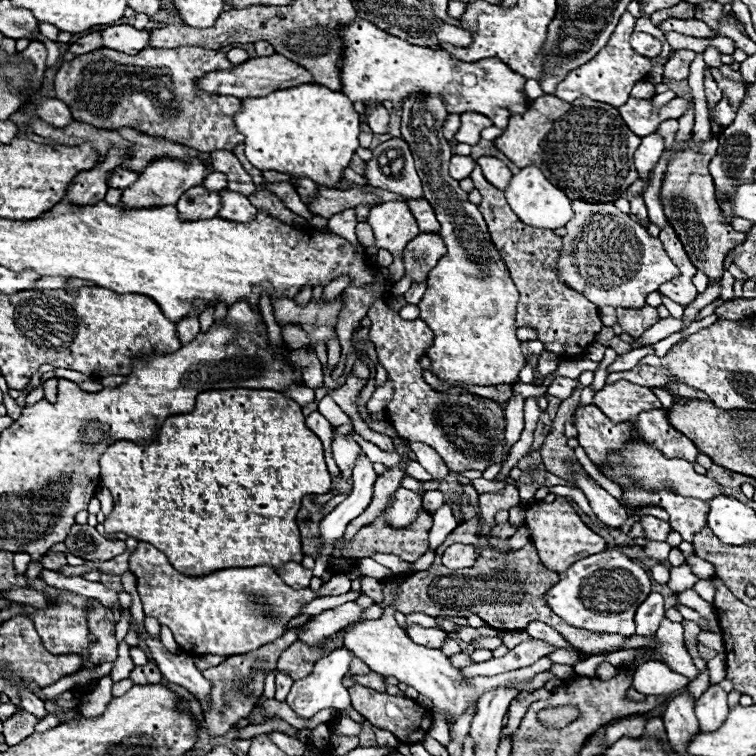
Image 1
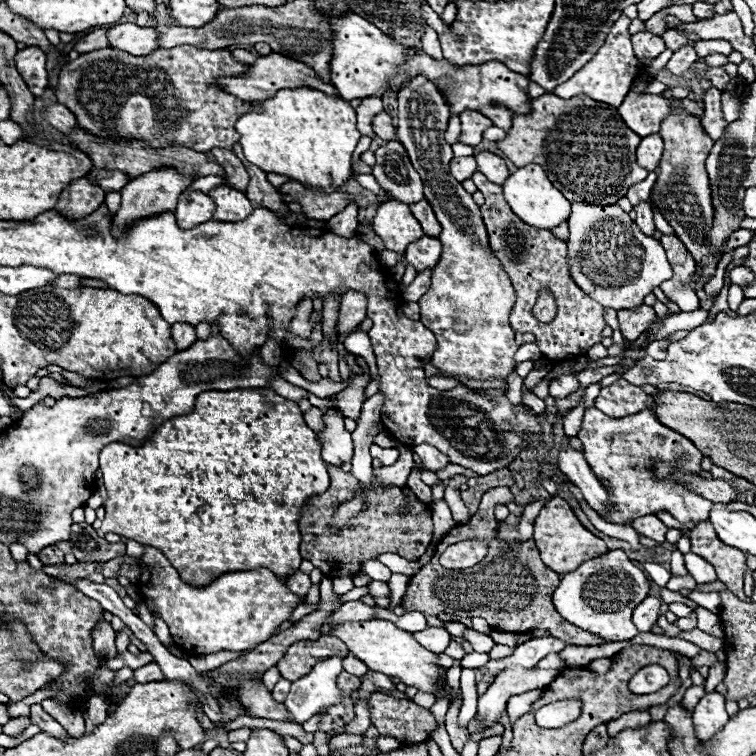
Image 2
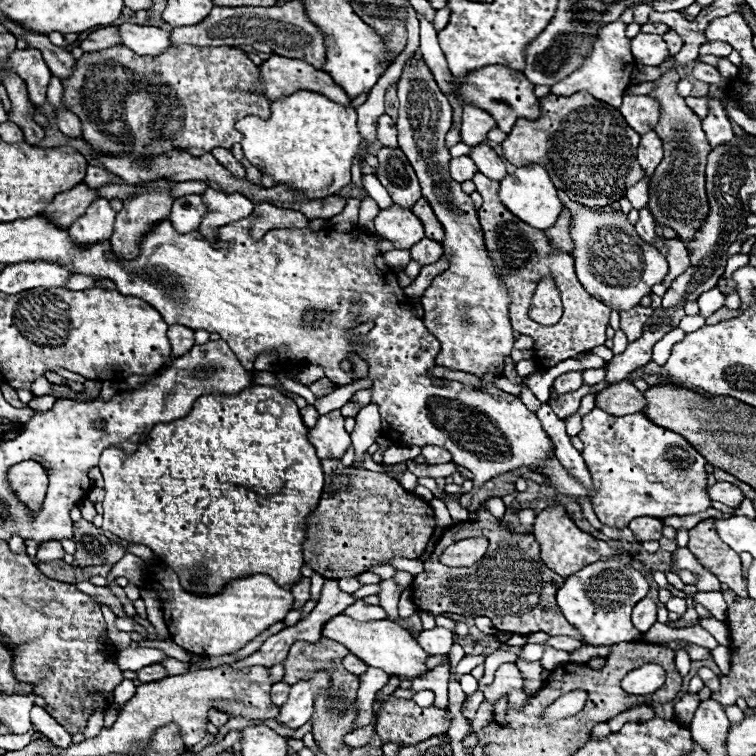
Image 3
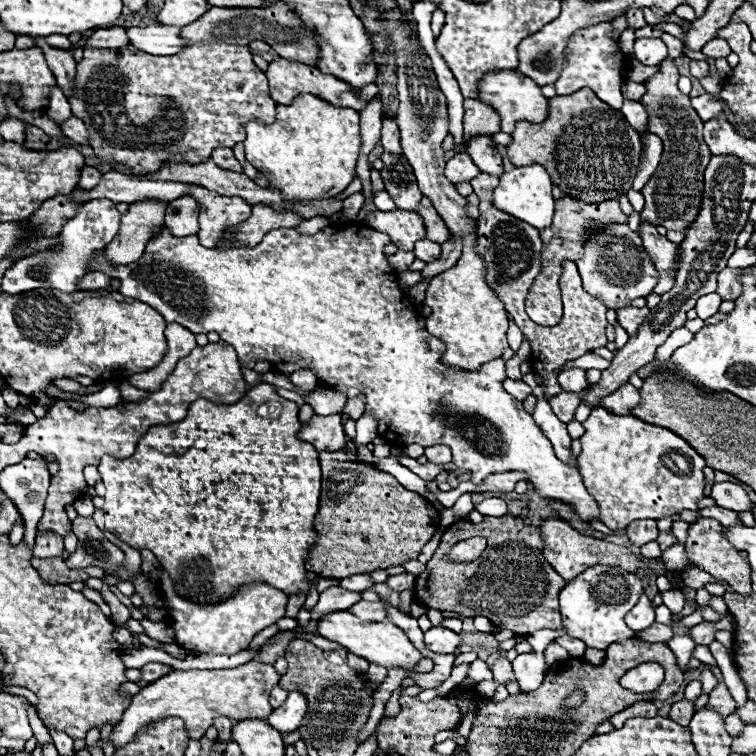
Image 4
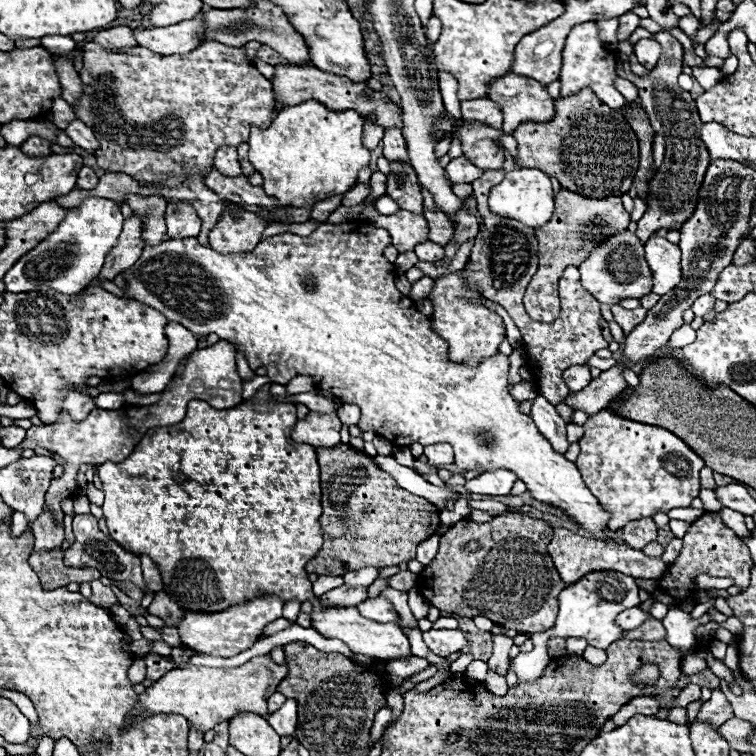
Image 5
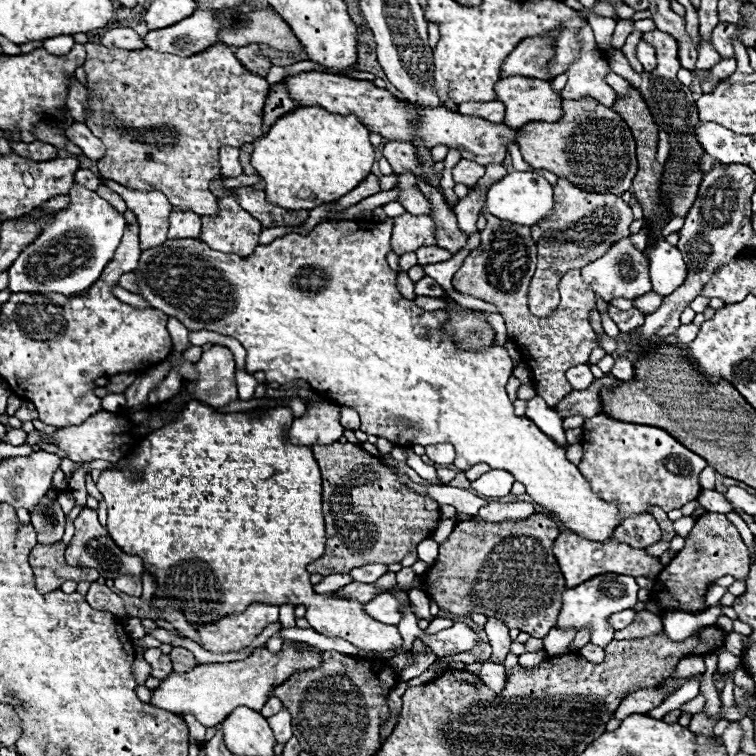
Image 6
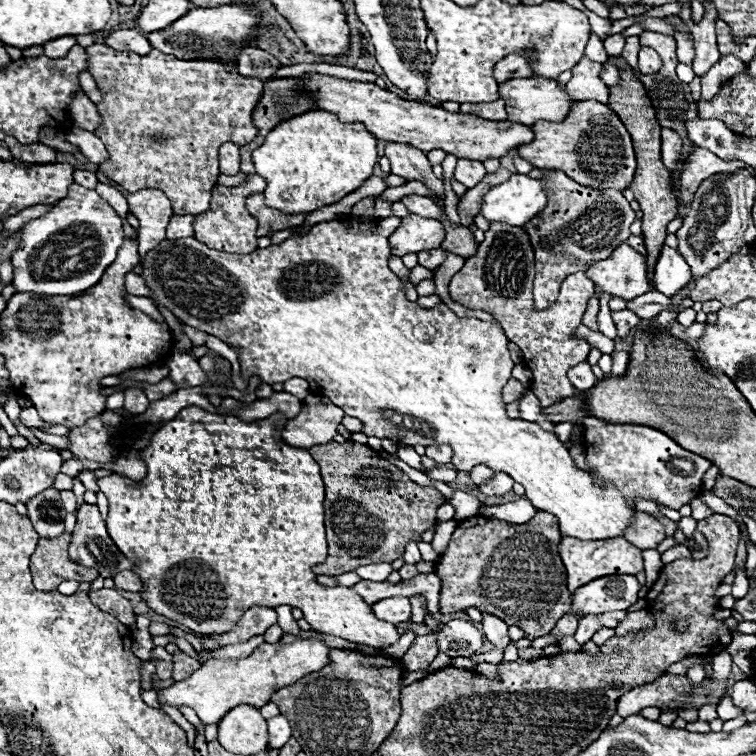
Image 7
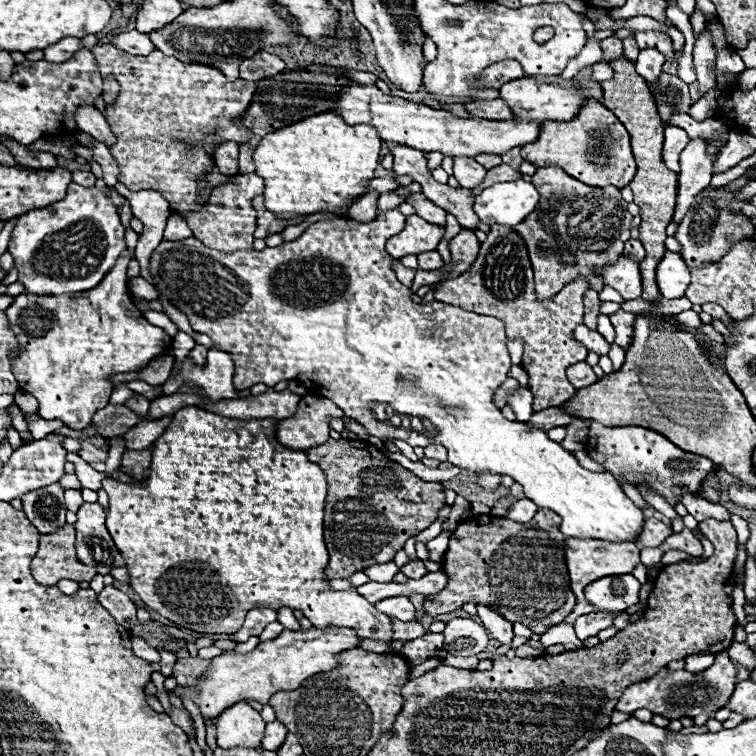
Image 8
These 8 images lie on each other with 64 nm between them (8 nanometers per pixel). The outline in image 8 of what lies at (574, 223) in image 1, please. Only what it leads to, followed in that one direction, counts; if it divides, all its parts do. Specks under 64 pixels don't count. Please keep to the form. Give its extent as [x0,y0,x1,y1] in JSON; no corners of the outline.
[598,256,642,300]

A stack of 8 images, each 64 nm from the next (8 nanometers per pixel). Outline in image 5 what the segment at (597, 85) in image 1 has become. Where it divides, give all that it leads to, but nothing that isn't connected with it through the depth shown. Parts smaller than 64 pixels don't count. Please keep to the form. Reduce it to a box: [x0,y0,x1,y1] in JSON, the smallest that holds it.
[560,22,624,108]

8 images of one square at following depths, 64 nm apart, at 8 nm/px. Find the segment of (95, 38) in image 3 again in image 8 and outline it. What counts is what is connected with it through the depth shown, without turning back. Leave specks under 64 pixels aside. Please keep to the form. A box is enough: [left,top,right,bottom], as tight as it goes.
[112,30,156,54]

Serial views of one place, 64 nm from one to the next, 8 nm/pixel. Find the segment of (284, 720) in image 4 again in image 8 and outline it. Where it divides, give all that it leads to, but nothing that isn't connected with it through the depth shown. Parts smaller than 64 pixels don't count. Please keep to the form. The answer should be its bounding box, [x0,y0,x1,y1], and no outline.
[260,722,288,750]

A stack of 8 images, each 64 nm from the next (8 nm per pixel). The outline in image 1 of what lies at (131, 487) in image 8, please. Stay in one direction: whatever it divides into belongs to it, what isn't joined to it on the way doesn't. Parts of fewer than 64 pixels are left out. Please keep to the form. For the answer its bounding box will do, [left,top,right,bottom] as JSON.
[100,388,554,718]

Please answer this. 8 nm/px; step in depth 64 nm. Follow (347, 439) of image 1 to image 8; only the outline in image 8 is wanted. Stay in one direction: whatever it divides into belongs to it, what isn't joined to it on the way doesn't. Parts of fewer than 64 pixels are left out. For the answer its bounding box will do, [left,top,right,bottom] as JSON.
[276,396,344,450]

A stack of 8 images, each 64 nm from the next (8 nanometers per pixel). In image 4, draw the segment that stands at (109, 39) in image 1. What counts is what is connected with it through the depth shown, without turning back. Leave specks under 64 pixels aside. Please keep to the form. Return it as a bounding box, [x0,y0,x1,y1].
[126,24,190,56]

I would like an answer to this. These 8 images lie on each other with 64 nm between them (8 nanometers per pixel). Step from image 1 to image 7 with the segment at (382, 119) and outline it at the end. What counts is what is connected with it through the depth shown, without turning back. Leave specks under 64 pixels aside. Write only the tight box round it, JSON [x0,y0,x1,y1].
[386,144,444,200]

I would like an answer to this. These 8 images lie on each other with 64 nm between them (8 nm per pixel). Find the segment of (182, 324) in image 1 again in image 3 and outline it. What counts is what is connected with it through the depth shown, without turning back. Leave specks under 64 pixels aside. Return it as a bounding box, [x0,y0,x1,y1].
[162,326,194,370]

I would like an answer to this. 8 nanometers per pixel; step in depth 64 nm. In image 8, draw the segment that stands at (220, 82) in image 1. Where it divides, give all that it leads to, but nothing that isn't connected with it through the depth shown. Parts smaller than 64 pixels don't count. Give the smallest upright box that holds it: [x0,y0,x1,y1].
[336,84,540,156]

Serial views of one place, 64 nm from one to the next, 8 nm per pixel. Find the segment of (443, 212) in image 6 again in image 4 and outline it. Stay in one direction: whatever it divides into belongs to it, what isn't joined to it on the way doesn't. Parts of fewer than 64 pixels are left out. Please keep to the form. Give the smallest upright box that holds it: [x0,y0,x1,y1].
[418,196,450,242]

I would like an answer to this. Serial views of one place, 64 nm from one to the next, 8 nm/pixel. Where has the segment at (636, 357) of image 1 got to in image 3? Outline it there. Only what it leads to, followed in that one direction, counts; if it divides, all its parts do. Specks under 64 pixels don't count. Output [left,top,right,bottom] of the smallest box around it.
[582,328,686,386]

